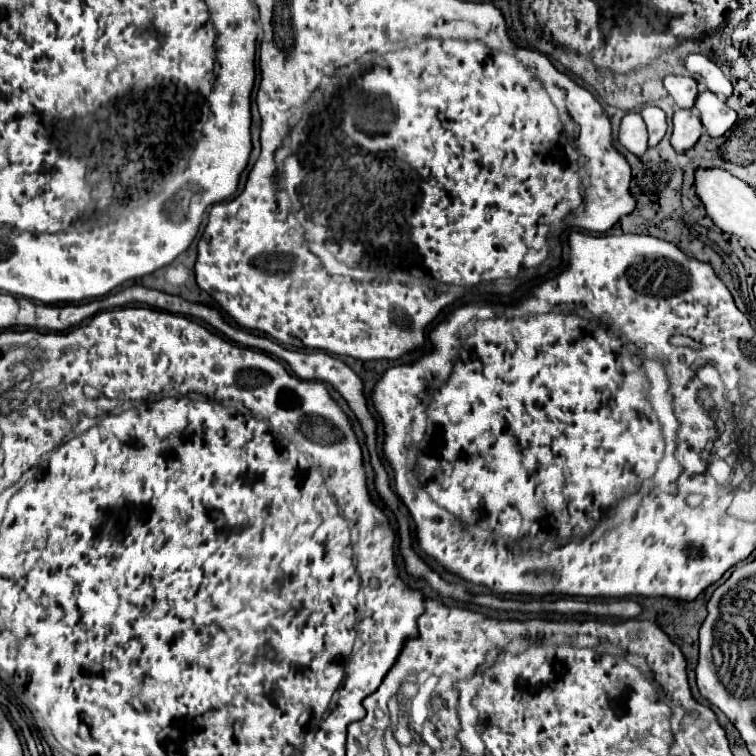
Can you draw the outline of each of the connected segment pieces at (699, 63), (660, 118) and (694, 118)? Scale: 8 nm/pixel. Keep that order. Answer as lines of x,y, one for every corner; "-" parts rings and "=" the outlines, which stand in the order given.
703,54
687,56
685,58
685,68
687,68
689,76
699,82
699,88
711,90
721,100
727,100
733,94
733,88
731,88
731,82
727,80
727,76
707,56
703,56
=
645,106
641,110
641,116
643,116
643,120
647,124
647,130
649,130
649,146
657,146
657,142
663,140
665,130
667,130
665,112
657,106
=
675,110
671,144
679,154
693,148
701,132
703,132
703,124
695,110

